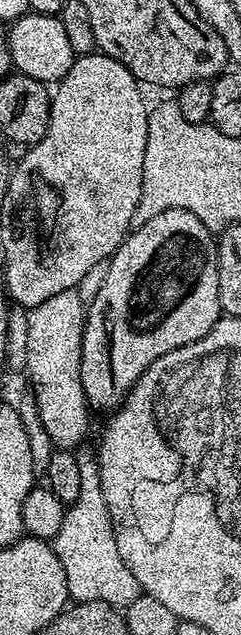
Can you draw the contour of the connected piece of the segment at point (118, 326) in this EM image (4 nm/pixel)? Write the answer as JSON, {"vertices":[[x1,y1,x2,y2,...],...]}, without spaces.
{"vertices":[[164,208,160,216,152,216,143,226,134,226,123,239,118,249,108,259,109,266,107,275,104,276,103,283,100,285,100,292,96,294,92,301,89,301,88,309,85,311,85,326,83,328,82,340,82,380,83,390,86,393,86,400,91,411,106,410,113,412,122,405,131,388,140,380,142,373,160,356,172,352,176,348,184,348,184,344,192,344,196,340,203,338,208,331,218,323,222,314,220,308,220,296,218,295,218,247,216,245,215,235,209,230,203,222,192,212,187,210,176,210,173,208]]}

